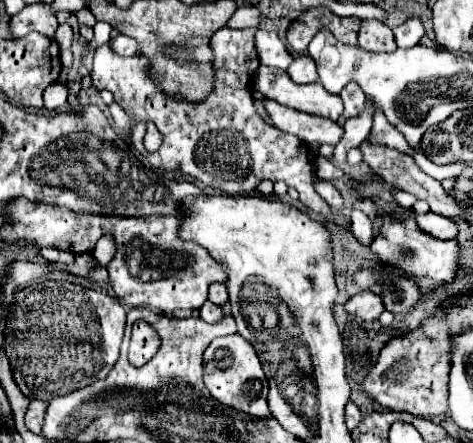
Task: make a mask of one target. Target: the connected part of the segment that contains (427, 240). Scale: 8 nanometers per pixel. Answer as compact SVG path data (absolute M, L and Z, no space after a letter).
M389 213L381 215L381 227L371 243L371 251L379 255L379 259L385 265L403 271L405 275L413 279L427 277L433 283L451 281L455 275L455 267L457 267L457 243L455 241L437 241L431 235L425 235L417 227L411 215L409 217L389 215Z

